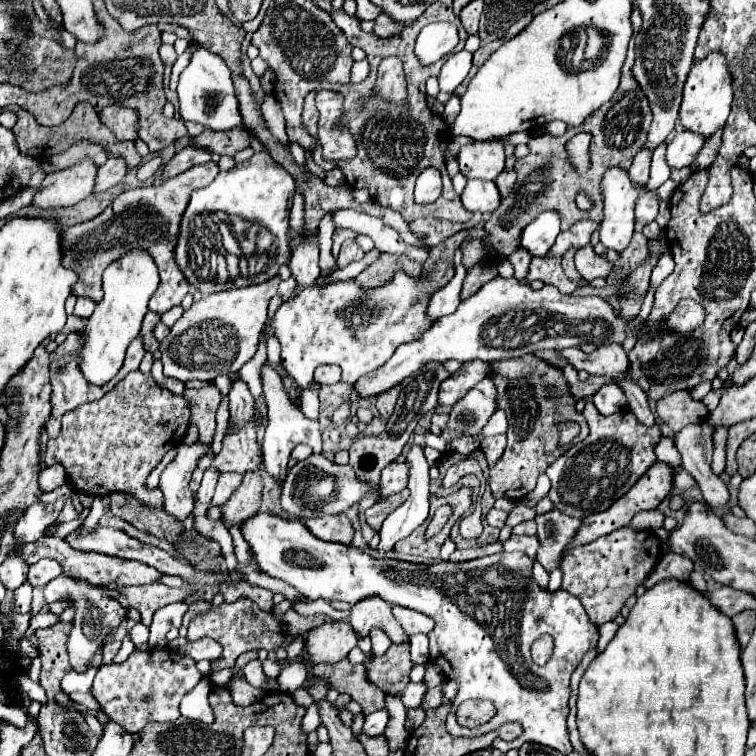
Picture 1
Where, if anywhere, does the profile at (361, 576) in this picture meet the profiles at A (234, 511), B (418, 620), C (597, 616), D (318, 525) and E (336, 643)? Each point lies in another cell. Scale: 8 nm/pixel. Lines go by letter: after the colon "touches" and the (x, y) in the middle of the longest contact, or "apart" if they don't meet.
A: touches (247, 518)
B: touches (418, 611)
C: touches (581, 605)
D: touches (322, 539)
E: apart

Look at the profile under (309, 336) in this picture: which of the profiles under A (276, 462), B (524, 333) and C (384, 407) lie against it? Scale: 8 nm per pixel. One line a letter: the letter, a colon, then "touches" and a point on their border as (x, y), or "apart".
A: touches (306, 415)
B: touches (393, 353)
C: apart

